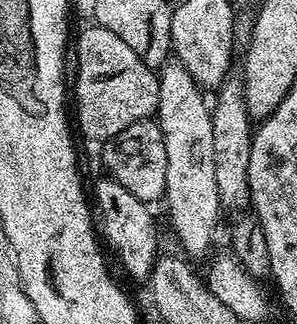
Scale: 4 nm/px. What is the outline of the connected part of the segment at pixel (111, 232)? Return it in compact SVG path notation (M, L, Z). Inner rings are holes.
M102 176L95 188L91 190L96 209L101 212L99 228L104 243L115 252L121 260L124 270L141 282L148 281L153 272L153 263L157 260L157 226L149 210L150 205L139 198L135 198L126 187L112 180L112 177ZM97 202L97 204L96 204ZM108 243L108 244L107 244Z

